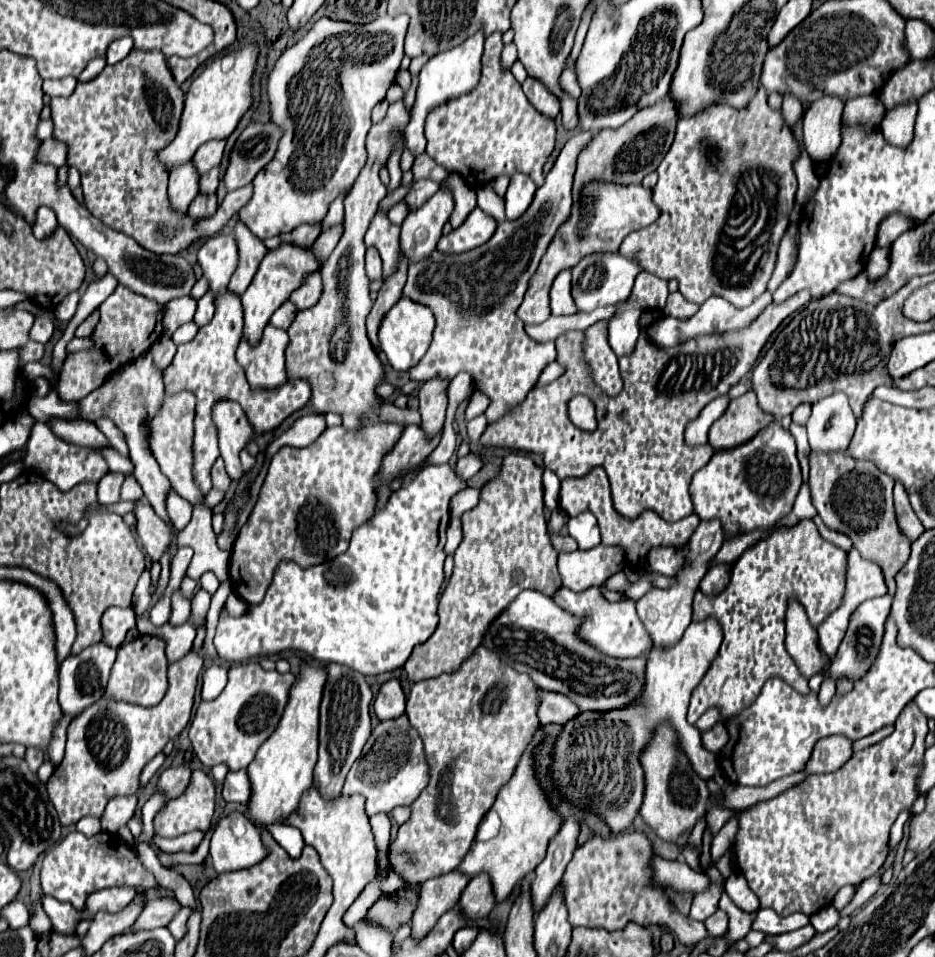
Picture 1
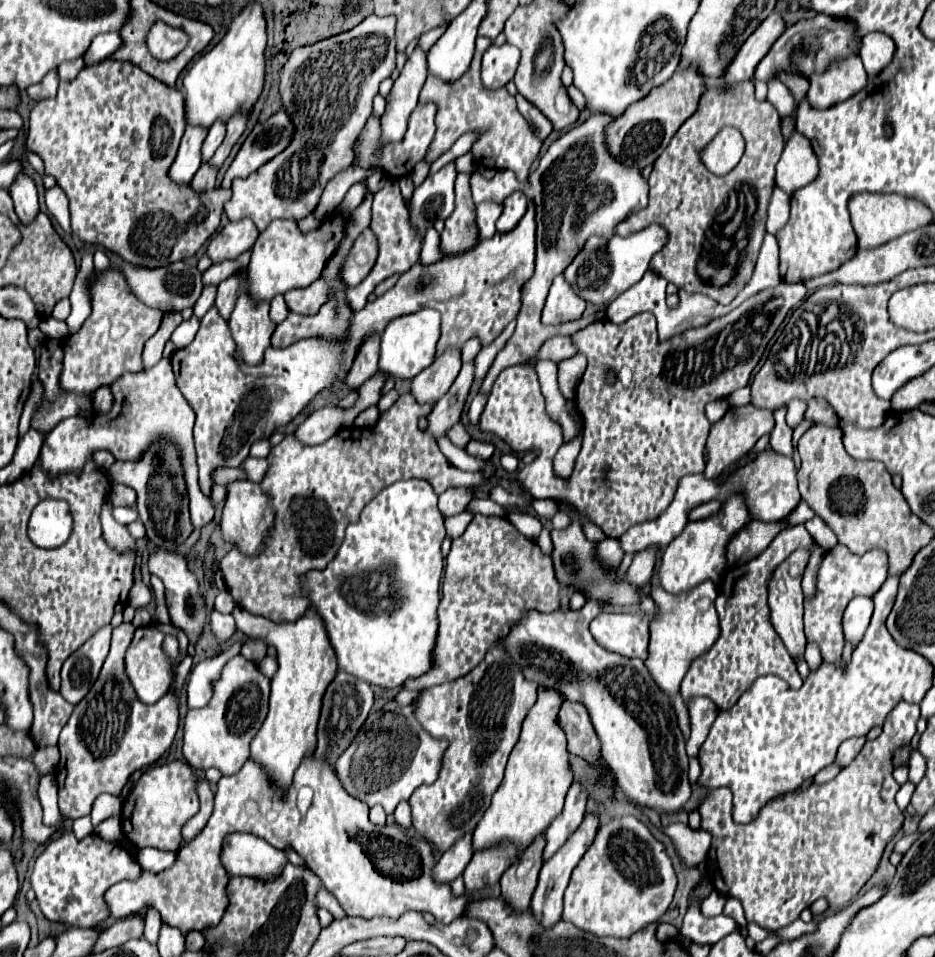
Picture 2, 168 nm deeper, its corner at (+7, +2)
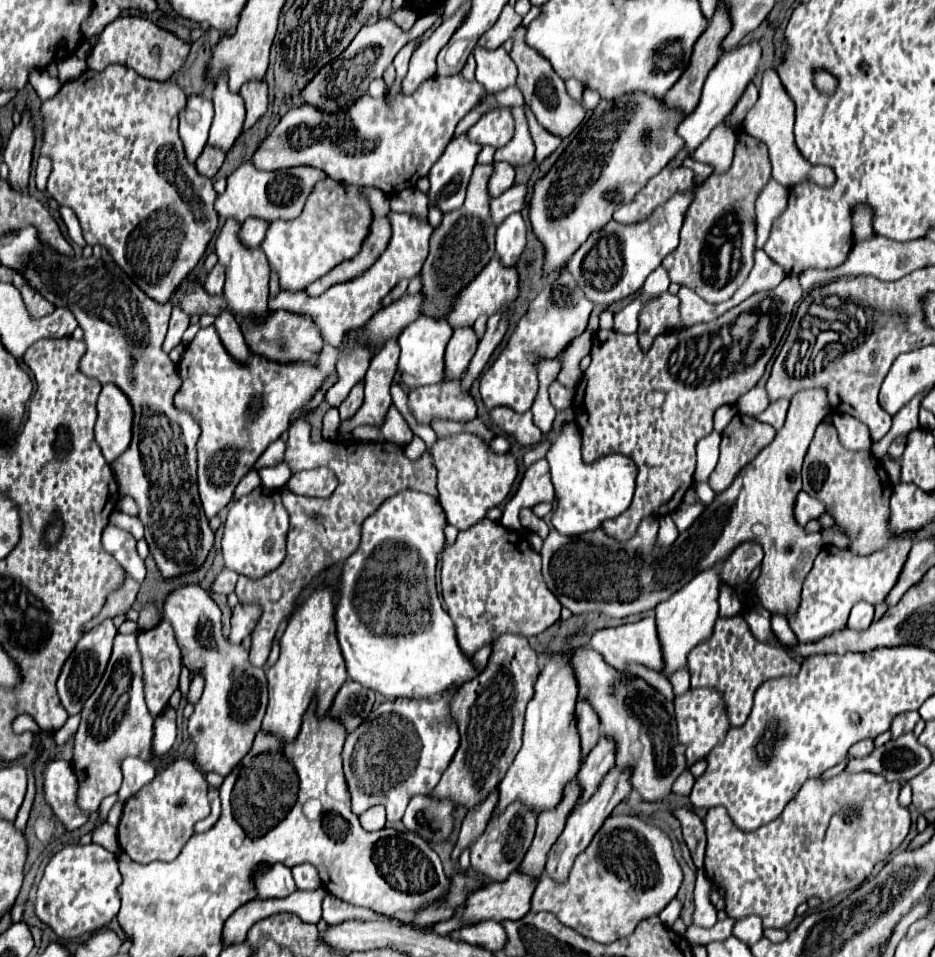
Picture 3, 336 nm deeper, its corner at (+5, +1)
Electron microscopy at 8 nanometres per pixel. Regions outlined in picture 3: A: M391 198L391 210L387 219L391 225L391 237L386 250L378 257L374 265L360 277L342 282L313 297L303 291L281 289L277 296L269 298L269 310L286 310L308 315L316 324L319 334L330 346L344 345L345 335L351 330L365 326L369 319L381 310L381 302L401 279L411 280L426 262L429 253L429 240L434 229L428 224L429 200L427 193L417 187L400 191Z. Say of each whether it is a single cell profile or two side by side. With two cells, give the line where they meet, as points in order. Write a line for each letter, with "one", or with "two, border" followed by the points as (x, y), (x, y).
A: two, border (391, 210), (400, 210), (426, 222)

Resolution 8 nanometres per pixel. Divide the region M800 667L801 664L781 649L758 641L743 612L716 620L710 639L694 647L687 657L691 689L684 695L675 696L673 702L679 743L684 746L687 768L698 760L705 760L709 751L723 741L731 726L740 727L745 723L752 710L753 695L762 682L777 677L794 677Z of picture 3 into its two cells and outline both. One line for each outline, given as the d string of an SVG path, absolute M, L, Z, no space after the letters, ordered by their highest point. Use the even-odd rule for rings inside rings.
M743 612L716 620L710 639L694 647L687 657L691 688L716 690L721 695L724 710L732 727L740 727L745 723L752 710L753 695L762 682L777 677L794 677L800 672L800 667L801 664L792 660L781 649L758 641L751 633Z
M691 688L684 695L675 696L673 704L679 743L684 746L687 768L689 768L698 760L705 760L709 751L723 741L731 726L721 695L711 688Z

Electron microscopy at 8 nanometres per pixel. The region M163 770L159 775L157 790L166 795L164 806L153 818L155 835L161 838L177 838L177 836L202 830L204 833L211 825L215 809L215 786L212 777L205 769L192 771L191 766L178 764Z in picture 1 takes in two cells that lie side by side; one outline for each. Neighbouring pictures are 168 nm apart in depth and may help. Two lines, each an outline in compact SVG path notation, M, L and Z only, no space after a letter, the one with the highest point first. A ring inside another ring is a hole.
M178 764L163 770L159 775L157 790L166 795L166 801L183 794L192 776L191 766Z
M197 769L192 773L191 779L183 794L165 802L164 806L153 818L155 835L161 838L177 838L177 836L202 830L204 833L211 825L211 818L215 809L215 786L212 777L205 769Z

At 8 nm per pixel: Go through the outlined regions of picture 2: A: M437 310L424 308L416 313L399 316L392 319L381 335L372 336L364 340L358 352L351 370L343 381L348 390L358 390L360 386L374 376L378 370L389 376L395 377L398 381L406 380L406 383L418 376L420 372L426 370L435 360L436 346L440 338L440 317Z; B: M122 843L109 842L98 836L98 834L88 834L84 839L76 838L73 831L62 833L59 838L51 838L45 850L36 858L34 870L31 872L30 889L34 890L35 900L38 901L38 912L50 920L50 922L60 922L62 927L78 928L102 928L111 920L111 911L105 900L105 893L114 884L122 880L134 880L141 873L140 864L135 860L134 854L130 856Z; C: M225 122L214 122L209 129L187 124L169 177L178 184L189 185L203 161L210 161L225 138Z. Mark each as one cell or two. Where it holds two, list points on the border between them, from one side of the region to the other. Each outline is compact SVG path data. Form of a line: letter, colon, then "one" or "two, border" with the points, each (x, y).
A: two, border (380, 337), (379, 353), (379, 369)
B: one
C: two, border (208, 129), (200, 149), (203, 160)

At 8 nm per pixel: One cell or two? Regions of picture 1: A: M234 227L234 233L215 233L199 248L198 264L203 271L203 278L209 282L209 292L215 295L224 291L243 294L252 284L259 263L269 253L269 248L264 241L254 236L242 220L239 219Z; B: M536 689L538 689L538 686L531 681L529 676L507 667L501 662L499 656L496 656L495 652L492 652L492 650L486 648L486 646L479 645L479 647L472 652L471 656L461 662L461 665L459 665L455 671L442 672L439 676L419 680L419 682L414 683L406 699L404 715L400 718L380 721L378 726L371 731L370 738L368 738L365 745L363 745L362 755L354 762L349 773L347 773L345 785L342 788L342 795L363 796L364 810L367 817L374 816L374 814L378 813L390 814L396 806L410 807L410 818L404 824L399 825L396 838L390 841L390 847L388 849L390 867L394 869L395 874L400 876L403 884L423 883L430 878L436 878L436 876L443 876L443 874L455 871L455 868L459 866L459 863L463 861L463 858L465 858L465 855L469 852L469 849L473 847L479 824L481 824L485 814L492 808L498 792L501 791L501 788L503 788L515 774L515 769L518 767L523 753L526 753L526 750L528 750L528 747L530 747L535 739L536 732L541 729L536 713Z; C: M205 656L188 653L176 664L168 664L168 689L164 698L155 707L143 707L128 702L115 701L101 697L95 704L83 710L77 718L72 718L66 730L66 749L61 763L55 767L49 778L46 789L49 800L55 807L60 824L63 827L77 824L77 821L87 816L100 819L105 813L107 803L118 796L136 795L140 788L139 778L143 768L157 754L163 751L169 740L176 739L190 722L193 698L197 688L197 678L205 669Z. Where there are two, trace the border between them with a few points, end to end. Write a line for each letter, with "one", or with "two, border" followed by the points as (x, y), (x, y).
A: two, border (234, 233), (237, 262), (226, 285), (227, 290)
B: two, border (404, 715), (418, 733), (427, 766), (426, 784), (410, 806)
C: one

